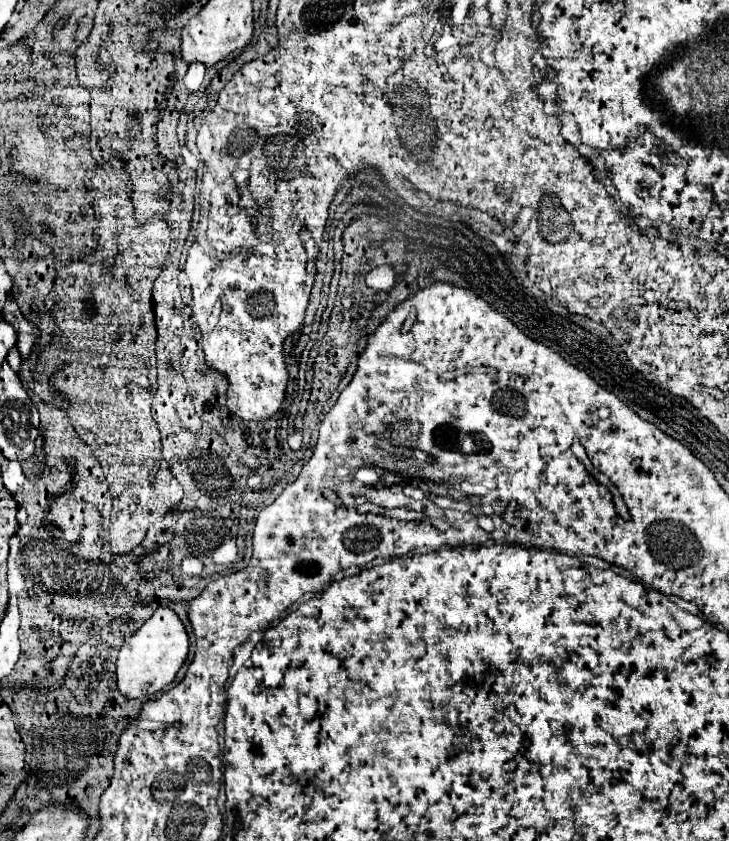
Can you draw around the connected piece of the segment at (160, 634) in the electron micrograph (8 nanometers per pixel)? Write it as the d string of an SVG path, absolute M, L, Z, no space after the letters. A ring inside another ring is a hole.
M156 608L154 616L144 622L140 630L136 630L122 646L116 674L118 674L118 690L126 700L142 700L148 702L156 692L174 682L176 672L182 668L188 656L188 634L178 614L170 608Z

